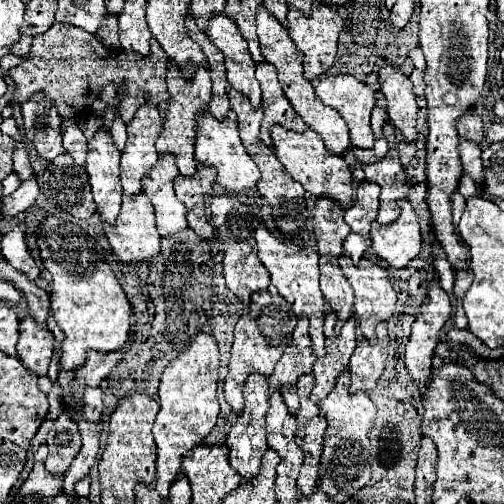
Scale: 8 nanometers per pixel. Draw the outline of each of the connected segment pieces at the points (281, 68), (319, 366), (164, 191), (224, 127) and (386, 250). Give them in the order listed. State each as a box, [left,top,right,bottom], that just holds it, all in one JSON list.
[[256,7,352,155],[310,317,356,403],[142,155,188,237],[196,113,260,193],[372,199,422,267]]

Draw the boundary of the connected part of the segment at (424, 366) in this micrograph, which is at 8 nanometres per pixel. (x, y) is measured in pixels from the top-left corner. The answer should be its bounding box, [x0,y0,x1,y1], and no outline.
[406,281,452,385]

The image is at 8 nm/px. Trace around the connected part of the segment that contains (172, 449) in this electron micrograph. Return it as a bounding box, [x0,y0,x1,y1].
[154,333,220,499]

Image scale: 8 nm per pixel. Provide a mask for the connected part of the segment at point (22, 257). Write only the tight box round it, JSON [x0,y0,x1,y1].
[2,221,40,279]

